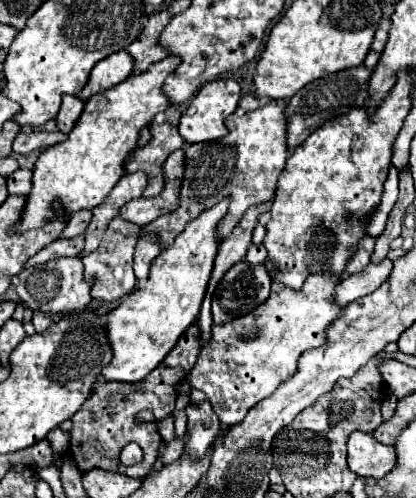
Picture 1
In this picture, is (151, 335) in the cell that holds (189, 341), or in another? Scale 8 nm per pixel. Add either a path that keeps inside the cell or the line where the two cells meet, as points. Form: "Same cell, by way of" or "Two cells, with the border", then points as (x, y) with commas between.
Two cells, with the border (159, 365), (177, 344), (179, 337), (195, 323)

